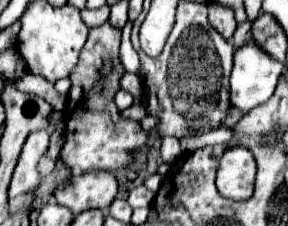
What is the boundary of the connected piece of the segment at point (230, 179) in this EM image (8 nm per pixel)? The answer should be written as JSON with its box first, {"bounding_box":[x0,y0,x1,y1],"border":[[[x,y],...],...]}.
{"bounding_box":[217,147,255,199],"border":[[[235,147],[221,157],[217,169],[217,189],[229,199],[249,199],[255,183],[255,161],[247,149]]]}

